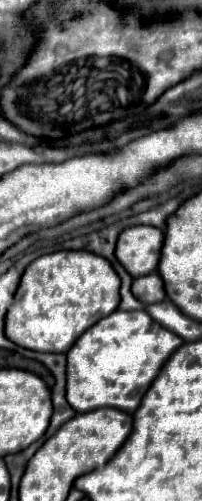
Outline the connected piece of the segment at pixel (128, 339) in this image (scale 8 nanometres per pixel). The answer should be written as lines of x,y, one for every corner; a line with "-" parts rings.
116,309
108,317
100,319
96,325
88,329
88,333
80,335
80,341
72,345
72,349
66,353
66,399
70,407
76,413
94,411
98,407
116,407
126,413
134,413
148,389
148,385
154,381
156,373
160,371
160,365
182,345
180,337
176,337
172,331
164,329
152,317
148,317
146,311
120,311

